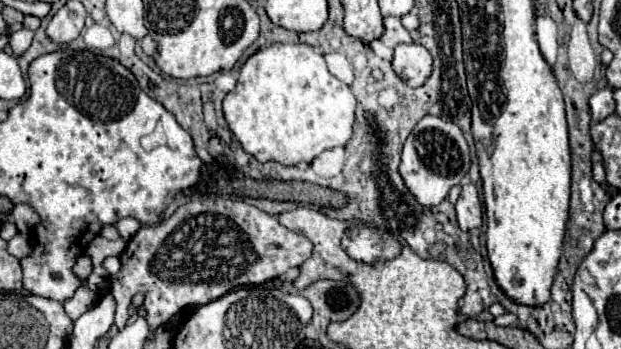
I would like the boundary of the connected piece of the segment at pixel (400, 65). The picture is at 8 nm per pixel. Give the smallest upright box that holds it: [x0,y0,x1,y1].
[392,43,432,87]

